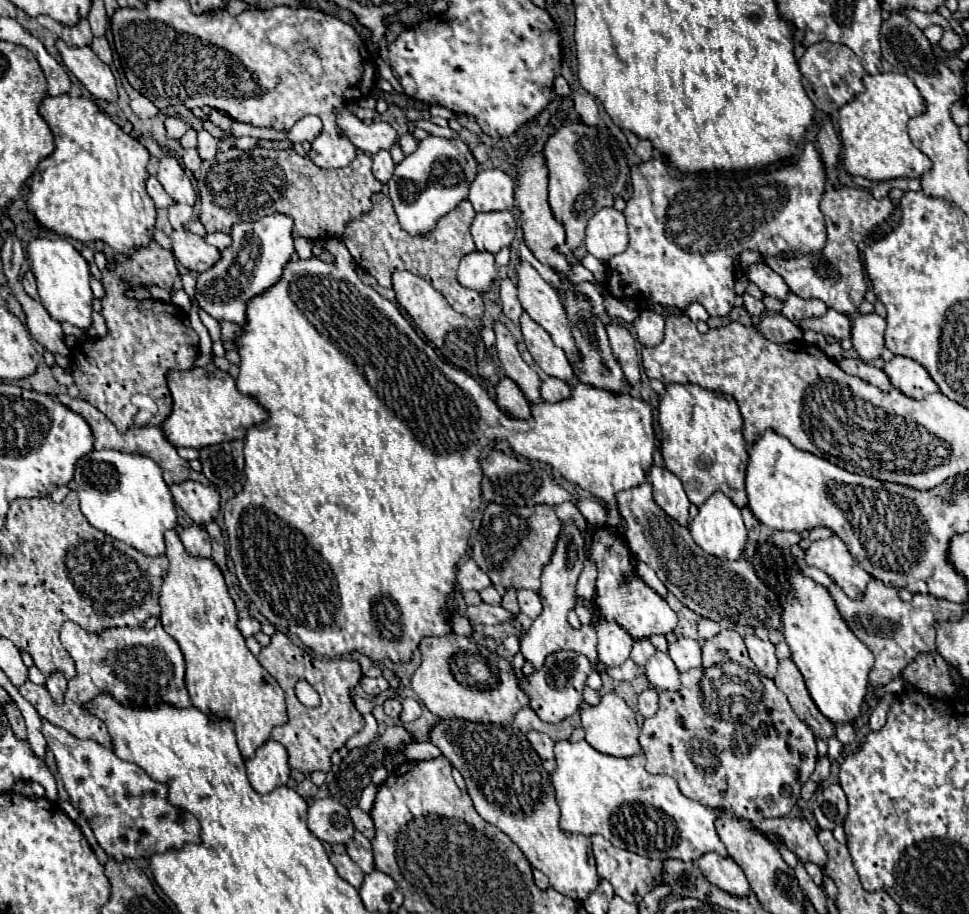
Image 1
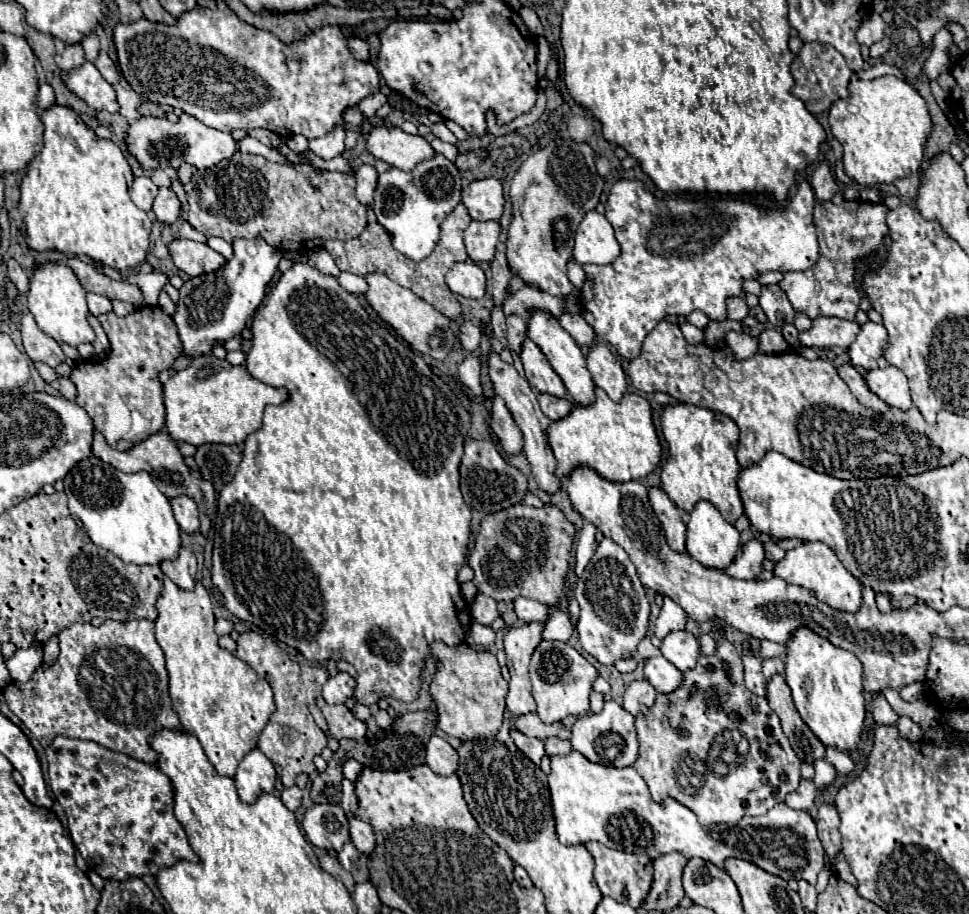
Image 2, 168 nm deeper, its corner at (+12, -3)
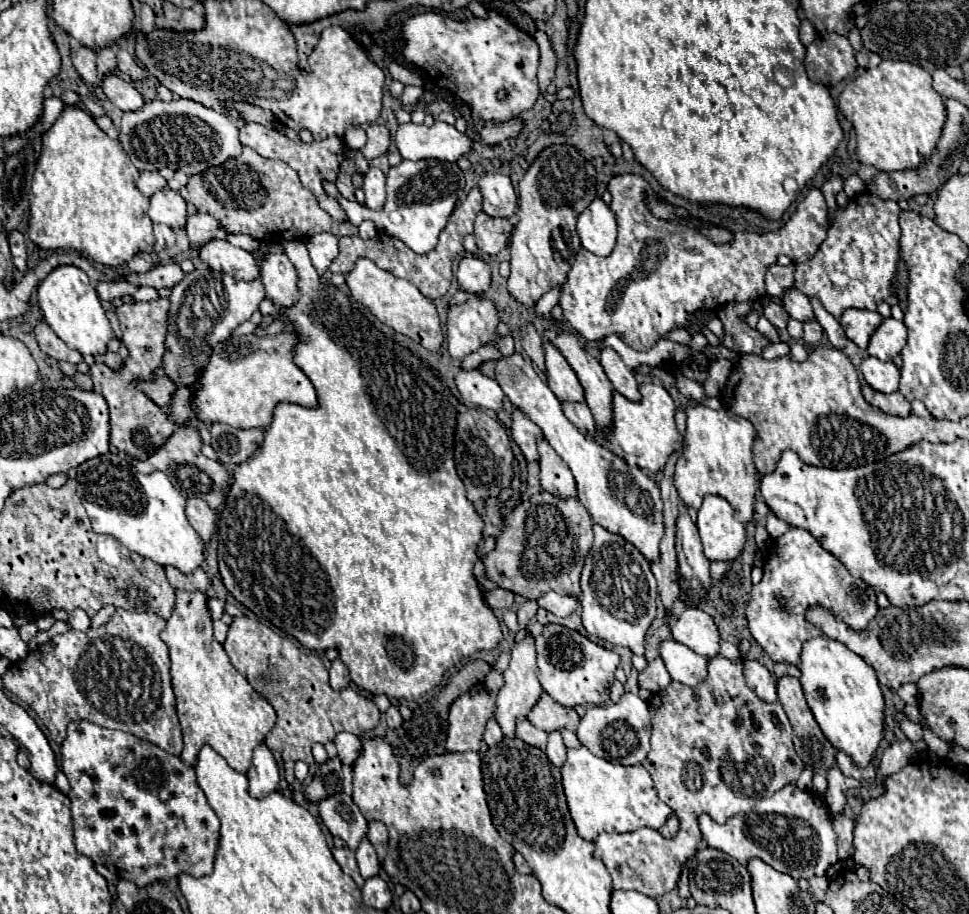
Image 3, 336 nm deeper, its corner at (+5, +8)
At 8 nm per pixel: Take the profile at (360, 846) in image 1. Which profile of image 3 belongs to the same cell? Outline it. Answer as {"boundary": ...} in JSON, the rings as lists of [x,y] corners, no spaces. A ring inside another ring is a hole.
{"boundary":[[[361,839],[359,847],[355,849],[355,857],[357,857],[357,865],[359,865],[359,871],[363,875],[363,879],[369,879],[369,877],[375,877],[381,869],[381,863],[377,859],[377,853],[375,849],[371,847],[371,843],[367,839]]]}

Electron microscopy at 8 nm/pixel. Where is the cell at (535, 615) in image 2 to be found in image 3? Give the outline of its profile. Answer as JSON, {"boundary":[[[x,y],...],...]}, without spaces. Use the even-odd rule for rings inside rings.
{"boundary":[[[549,591],[545,595],[541,595],[537,599],[537,605],[549,613],[553,613],[555,617],[569,617],[575,609],[577,609],[577,601],[575,597],[569,595],[559,595],[555,591]]]}

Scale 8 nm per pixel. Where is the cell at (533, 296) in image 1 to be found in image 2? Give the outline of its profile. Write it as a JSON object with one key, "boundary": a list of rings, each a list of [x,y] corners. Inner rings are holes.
{"boundary":[[[534,310],[530,312],[530,320],[528,320],[528,338],[540,346],[540,350],[544,352],[544,356],[548,358],[550,366],[556,370],[556,374],[562,378],[570,400],[576,406],[590,406],[594,402],[594,380],[586,368],[586,358],[580,350],[580,346],[576,344],[576,340],[554,320],[552,314],[542,312],[542,310]]]}

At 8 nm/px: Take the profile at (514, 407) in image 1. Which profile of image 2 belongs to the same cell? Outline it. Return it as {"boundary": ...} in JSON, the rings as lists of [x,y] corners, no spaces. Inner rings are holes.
{"boundary":[[[500,396],[494,398],[494,408],[492,408],[492,430],[498,436],[502,448],[508,454],[520,454],[524,446],[524,438],[520,428],[516,426],[510,410],[506,408],[504,400]]]}

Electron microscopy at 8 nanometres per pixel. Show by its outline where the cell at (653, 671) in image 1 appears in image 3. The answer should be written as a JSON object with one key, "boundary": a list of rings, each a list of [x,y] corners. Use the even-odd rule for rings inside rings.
{"boundary":[[[667,639],[659,645],[659,655],[673,681],[695,687],[707,677],[707,659],[693,653],[689,647]]]}

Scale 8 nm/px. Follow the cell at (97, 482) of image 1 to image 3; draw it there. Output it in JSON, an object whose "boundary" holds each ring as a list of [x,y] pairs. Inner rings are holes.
{"boundary":[[[113,449],[79,465],[77,483],[77,493],[95,533],[113,535],[129,551],[153,559],[163,567],[173,565],[183,573],[191,573],[203,563],[203,543],[185,517],[185,497],[171,485],[165,473],[153,471],[143,475]]]}

